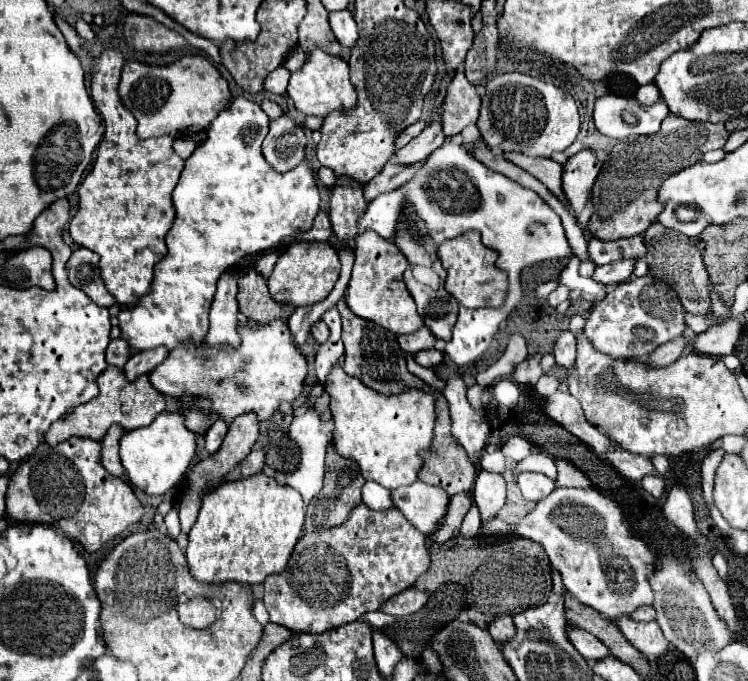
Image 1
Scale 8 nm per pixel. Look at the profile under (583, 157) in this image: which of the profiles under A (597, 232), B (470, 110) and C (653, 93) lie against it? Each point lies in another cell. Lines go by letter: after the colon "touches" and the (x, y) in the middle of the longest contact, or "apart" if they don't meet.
A: touches (590, 199)
B: apart
C: apart

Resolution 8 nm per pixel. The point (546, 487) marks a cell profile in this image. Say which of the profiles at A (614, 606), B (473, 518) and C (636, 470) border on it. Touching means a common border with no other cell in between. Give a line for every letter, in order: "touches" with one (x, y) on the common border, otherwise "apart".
A: touches (545, 496)
B: apart
C: apart

